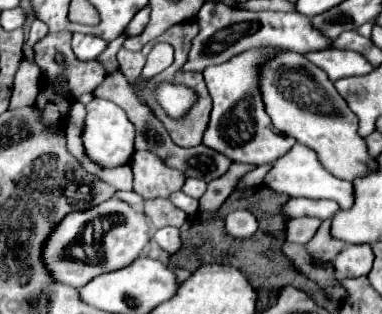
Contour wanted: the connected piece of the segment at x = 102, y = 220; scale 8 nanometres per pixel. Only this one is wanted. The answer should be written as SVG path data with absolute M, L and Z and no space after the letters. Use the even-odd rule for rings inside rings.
M109 199L101 203L101 207L93 207L85 213L69 213L49 237L43 259L57 281L71 287L83 287L97 275L133 263L145 251L151 233L149 219L143 213L135 211L121 199Z

